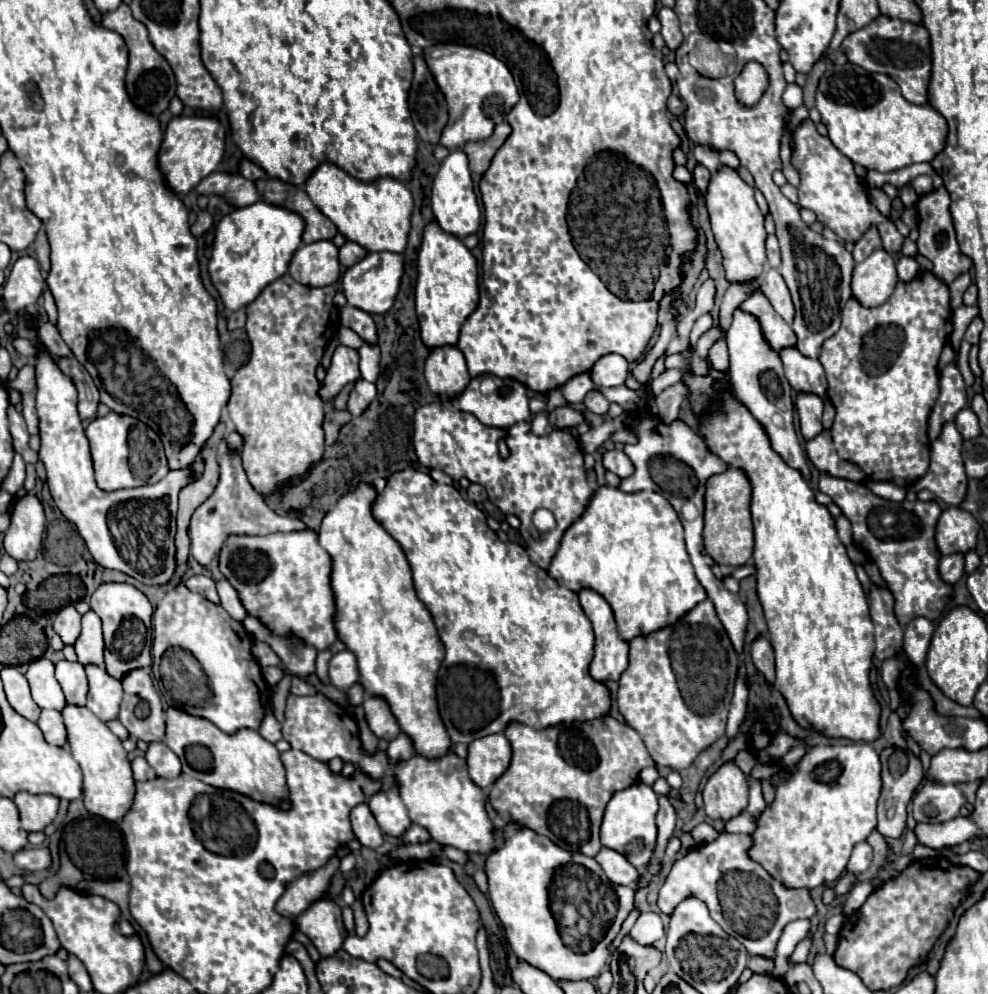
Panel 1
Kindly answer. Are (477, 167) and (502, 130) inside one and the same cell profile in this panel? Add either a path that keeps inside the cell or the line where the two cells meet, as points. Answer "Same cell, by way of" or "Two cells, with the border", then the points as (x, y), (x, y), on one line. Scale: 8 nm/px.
Same cell, by way of (487, 148)

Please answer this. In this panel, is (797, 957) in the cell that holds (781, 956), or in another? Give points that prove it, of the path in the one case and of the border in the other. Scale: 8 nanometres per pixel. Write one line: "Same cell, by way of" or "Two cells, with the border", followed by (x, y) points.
Two cells, with the border (791, 958), (796, 945), (808, 935), (812, 927)

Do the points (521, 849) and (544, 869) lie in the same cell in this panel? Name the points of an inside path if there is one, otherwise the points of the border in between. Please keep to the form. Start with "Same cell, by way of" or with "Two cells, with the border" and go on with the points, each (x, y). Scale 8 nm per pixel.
Same cell, by way of (539, 852)

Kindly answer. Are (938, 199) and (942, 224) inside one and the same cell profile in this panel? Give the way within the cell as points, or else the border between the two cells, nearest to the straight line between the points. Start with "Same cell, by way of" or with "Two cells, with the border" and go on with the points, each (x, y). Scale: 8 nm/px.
Same cell, by way of (941, 210)

